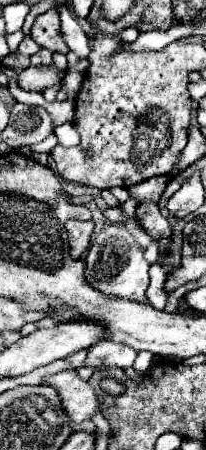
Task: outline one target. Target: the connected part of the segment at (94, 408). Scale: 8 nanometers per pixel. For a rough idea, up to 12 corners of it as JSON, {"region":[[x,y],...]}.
{"region":[[74,369],[50,375],[44,383],[62,395],[74,423],[102,413],[94,387]]}

